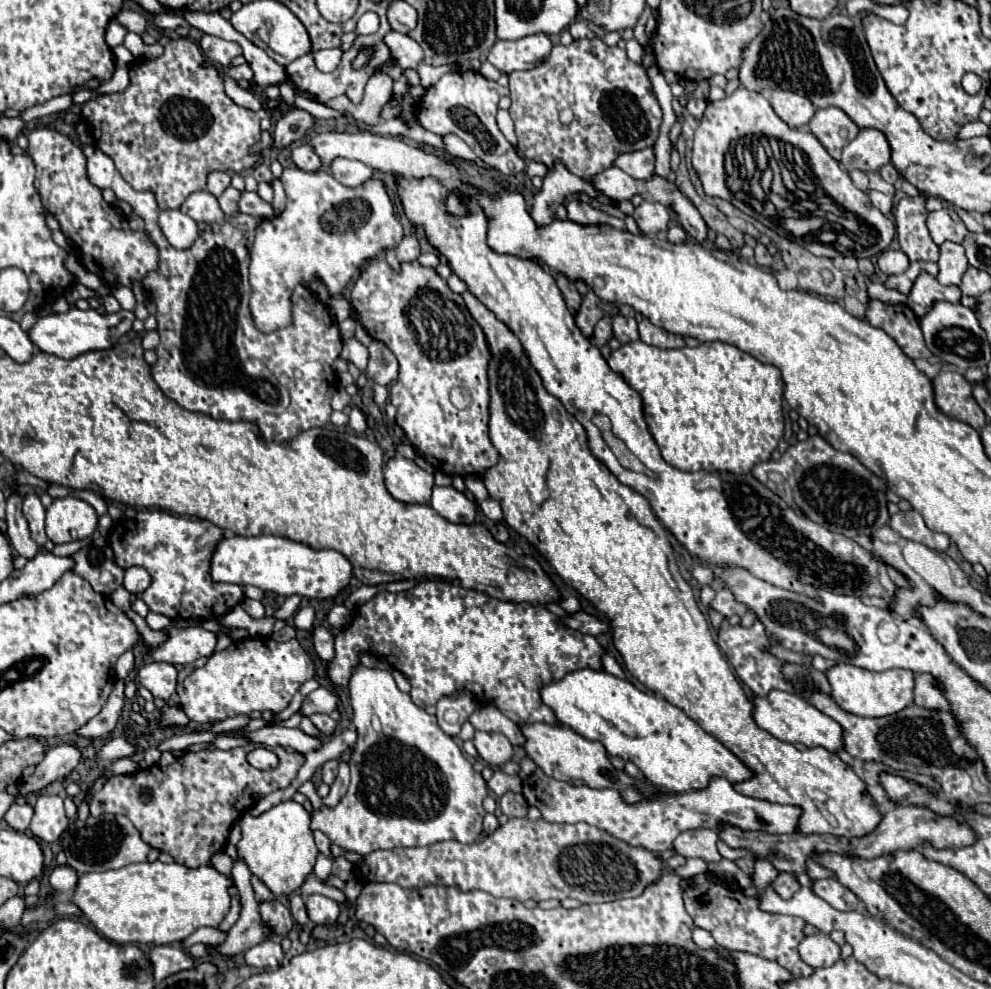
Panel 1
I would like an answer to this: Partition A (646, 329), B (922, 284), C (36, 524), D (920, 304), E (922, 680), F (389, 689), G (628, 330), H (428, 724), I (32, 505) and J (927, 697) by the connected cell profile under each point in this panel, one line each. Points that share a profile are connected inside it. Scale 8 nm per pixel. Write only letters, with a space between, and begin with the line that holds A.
A
B D
C I
E J
F H
G

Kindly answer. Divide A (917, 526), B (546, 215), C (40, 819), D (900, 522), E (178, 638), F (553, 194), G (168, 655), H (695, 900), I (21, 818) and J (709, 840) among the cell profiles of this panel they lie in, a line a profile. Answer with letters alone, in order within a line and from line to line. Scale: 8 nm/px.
A D
B F
C
E G
H
I
J

